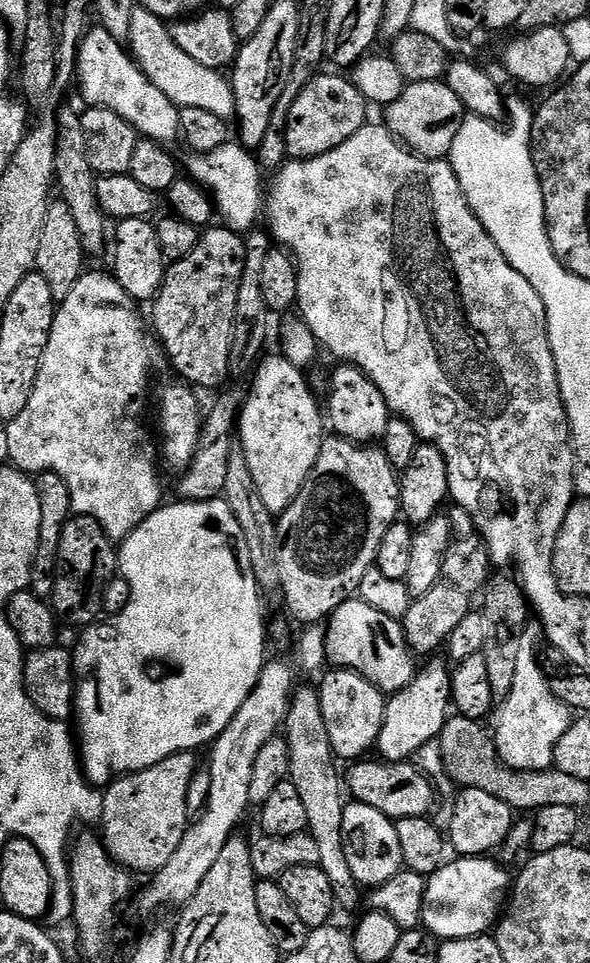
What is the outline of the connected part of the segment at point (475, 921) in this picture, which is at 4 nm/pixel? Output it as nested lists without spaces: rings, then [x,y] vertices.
[[[482,856],[449,859],[427,881],[422,924],[440,940],[485,935],[497,923],[510,892],[510,876],[508,880],[492,858]]]

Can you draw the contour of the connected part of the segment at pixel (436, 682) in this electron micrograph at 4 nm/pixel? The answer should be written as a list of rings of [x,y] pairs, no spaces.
[[[432,658],[419,669],[415,678],[400,692],[387,697],[384,706],[384,721],[374,745],[380,751],[379,759],[389,764],[408,762],[426,745],[433,743],[444,729],[450,718],[452,702],[452,674],[449,665],[443,659]]]

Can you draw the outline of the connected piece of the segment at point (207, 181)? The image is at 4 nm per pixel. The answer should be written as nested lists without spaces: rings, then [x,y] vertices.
[[[229,142],[218,146],[213,152],[192,154],[187,158],[187,175],[211,196],[219,219],[232,231],[247,233],[255,225],[252,223],[260,216],[260,199],[264,196],[263,190],[260,189],[262,168],[255,155],[239,143]]]

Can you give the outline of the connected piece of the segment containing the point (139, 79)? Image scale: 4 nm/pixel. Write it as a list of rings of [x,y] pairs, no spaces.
[[[96,26],[91,30],[84,33],[84,39],[80,42],[80,48],[76,51],[76,79],[75,83],[80,84],[80,92],[84,95],[84,104],[93,108],[105,108],[106,110],[114,110],[114,114],[118,114],[118,118],[122,118],[132,128],[136,129],[137,133],[145,140],[157,140],[159,144],[165,146],[171,145],[171,140],[174,141],[179,137],[180,134],[180,109],[176,105],[170,102],[170,98],[166,98],[166,94],[162,94],[162,90],[158,90],[158,86],[154,86],[154,82],[150,82],[146,78],[146,74],[139,68],[135,60],[132,59],[131,55],[126,51],[125,45],[121,41],[116,40],[110,34],[106,34],[106,30],[102,27]]]

